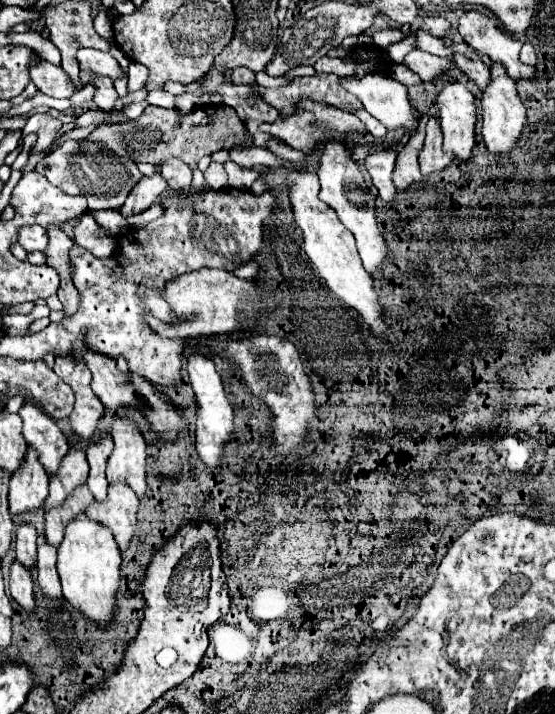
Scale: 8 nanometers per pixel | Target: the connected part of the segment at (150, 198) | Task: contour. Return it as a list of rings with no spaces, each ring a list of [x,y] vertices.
[[[155,173],[153,177],[143,177],[141,183],[137,183],[133,187],[133,191],[129,193],[125,205],[121,207],[121,215],[123,217],[131,217],[131,215],[139,215],[145,209],[149,209],[159,195],[167,189],[167,183],[163,181],[163,177],[159,173]]]

